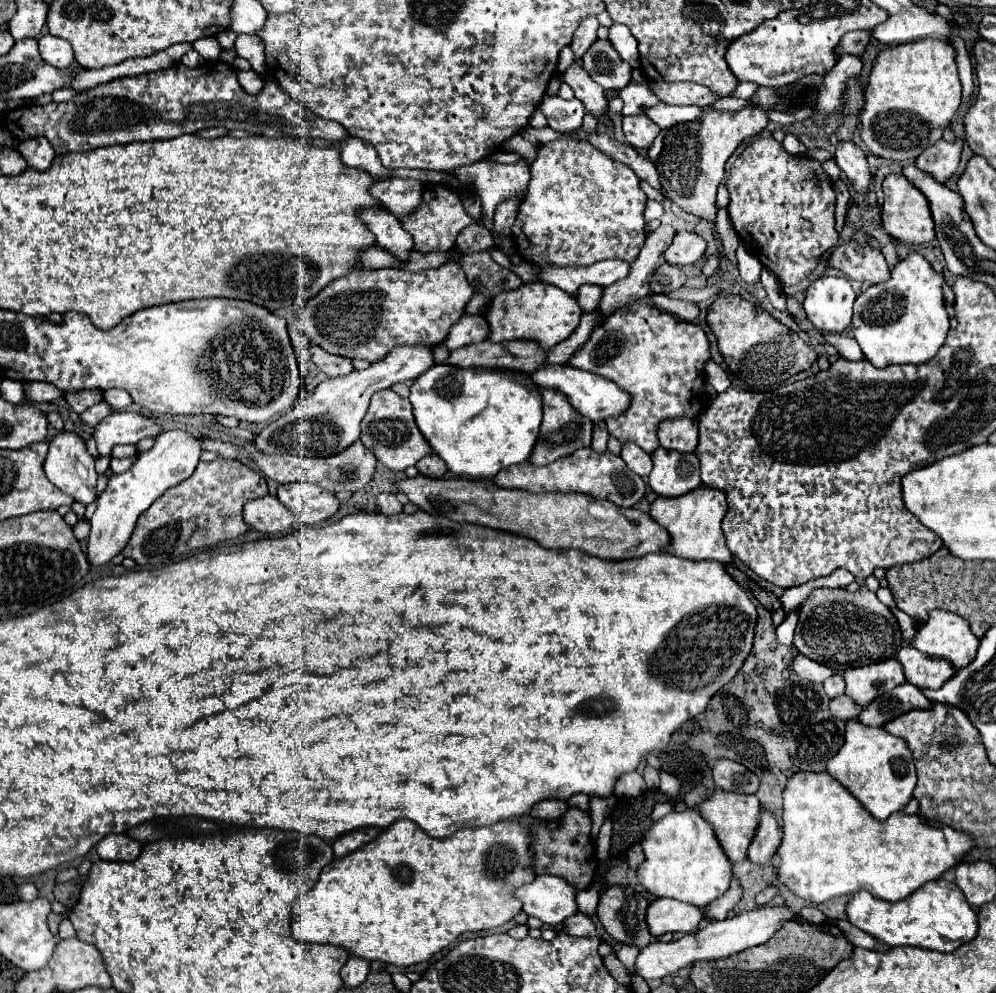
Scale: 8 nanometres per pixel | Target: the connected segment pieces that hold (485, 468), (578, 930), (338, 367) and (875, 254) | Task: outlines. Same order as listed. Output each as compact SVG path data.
M434 363L410 387L418 429L430 447L460 477L492 479L500 469L524 463L542 423L542 395L528 373L512 369L462 369Z
M576 913L568 917L568 921L564 921L562 925L562 933L568 933L570 937L600 937L592 919L584 913Z
M310 345L312 351L312 361L320 367L320 371L324 371L328 377L338 377L338 375L348 375L352 371L352 361L340 355L332 355L328 351L324 351L318 345Z
M848 241L836 245L830 255L830 267L840 269L850 279L866 285L878 285L890 279L884 255L866 243L860 245L856 241Z

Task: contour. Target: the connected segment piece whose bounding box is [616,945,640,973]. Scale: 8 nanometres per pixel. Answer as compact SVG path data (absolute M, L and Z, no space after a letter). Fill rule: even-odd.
M626 945L626 947L622 947L622 949L618 949L618 951L616 951L618 959L624 963L624 967L628 969L628 973L632 971L632 965L634 965L634 961L636 961L638 953L640 953L640 949L638 949L638 947L630 947L630 945Z

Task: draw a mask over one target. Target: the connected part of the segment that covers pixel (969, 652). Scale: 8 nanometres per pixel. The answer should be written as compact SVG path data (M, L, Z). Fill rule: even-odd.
M934 609L930 611L928 621L916 629L910 645L922 653L948 659L952 665L956 665L956 669L962 669L976 657L980 639L976 639L976 635L970 631L964 617Z

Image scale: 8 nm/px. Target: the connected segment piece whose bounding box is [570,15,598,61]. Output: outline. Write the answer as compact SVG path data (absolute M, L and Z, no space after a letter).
M596 15L580 19L580 25L578 25L578 29L574 33L574 39L570 43L570 47L574 51L574 57L578 61L586 53L586 49L596 41L596 31L598 31L598 19L596 19Z

